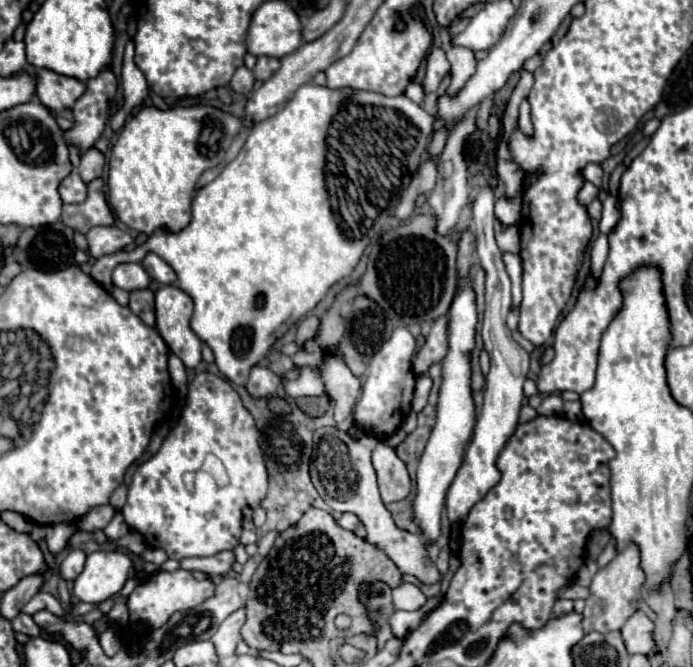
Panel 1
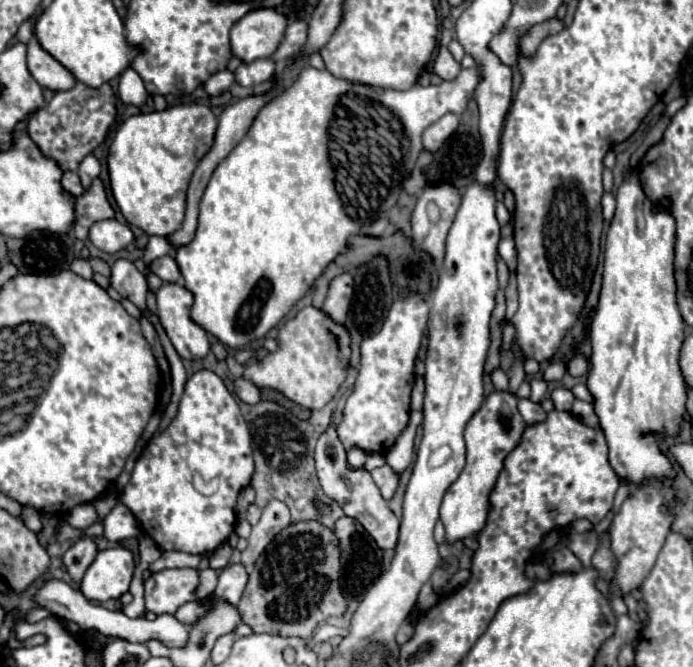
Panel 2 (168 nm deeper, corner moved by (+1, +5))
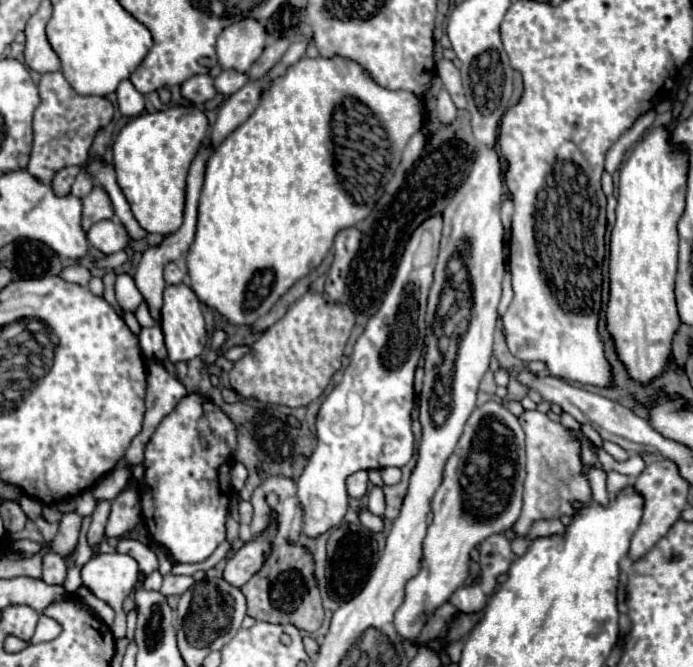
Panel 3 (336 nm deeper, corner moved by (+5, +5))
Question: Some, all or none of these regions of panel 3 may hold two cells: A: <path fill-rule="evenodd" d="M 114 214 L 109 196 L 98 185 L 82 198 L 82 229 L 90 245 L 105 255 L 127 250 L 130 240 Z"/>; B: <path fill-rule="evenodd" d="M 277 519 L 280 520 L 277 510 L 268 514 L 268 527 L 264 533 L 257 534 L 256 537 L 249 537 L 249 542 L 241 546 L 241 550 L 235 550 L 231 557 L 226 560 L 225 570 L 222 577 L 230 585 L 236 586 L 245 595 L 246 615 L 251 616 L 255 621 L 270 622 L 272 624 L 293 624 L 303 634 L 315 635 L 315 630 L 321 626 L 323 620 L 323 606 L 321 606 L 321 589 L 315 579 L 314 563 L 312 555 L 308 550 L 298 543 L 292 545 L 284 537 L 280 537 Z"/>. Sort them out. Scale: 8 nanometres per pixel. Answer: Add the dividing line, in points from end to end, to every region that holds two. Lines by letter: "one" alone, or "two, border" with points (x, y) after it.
A: two, border (114, 219), (101, 219), (86, 233)
B: two, border (280, 537), (267, 549), (261, 567), (240, 589)

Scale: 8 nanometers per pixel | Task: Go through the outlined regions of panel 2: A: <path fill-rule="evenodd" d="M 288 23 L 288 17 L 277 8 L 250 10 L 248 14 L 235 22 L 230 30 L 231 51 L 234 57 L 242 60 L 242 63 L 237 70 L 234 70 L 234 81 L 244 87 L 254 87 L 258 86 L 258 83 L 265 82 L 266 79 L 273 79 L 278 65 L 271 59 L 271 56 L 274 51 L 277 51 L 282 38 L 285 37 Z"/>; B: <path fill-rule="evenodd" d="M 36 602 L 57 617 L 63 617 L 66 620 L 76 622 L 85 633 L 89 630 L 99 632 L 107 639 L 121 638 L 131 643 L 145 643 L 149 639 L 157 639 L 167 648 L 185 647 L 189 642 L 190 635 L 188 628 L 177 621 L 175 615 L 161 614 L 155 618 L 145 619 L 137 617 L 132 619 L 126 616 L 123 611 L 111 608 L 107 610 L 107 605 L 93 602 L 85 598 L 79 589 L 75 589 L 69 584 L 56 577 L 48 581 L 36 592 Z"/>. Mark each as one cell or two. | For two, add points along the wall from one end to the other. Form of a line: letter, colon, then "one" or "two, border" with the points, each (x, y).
A: two, border (270, 58), (261, 57), (242, 63)
B: one

